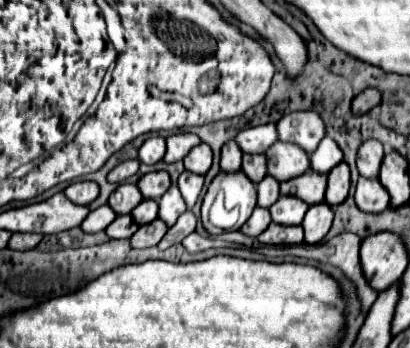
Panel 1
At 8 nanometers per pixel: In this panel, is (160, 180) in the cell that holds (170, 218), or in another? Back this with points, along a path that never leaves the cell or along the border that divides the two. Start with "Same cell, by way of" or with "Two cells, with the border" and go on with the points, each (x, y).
Two cells, with the border (158, 202), (162, 198), (162, 195), (164, 195), (164, 193), (166, 193), (166, 191), (168, 191), (168, 189), (171, 187), (171, 184)

